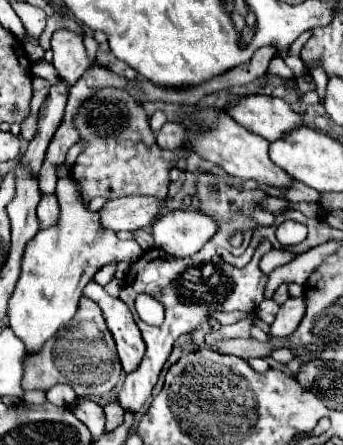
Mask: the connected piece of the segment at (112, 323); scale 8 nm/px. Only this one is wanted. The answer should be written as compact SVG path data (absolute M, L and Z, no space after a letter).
M91 280L83 294L103 310L103 318L107 322L109 332L113 334L113 340L117 344L117 352L123 364L125 372L131 372L137 368L145 354L145 342L141 340L141 332L131 316L131 310L121 298L109 296L101 284Z

